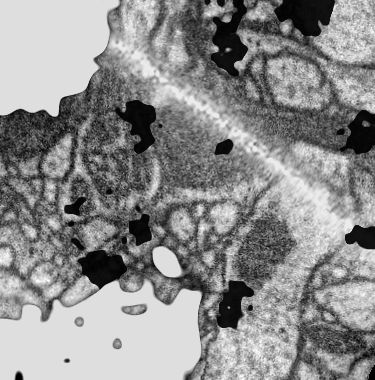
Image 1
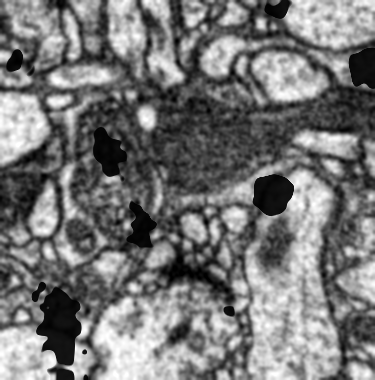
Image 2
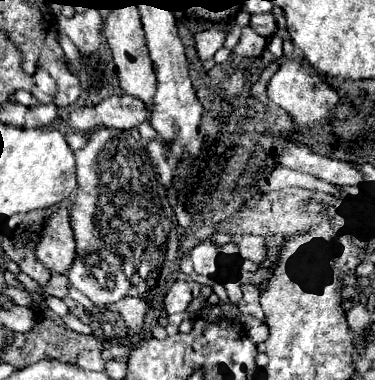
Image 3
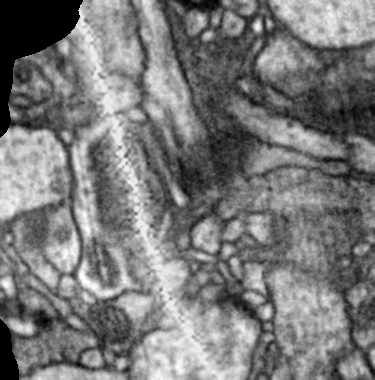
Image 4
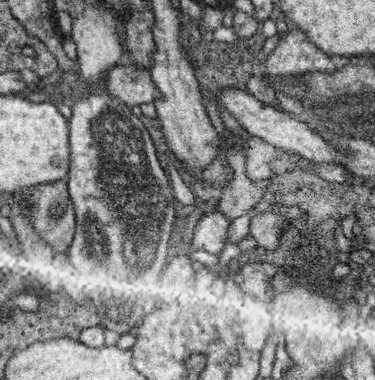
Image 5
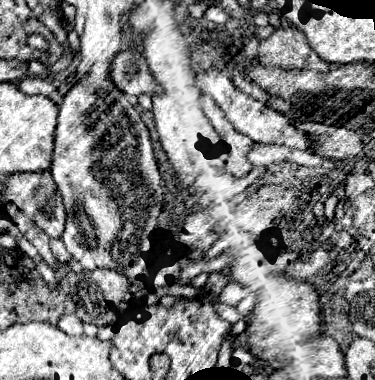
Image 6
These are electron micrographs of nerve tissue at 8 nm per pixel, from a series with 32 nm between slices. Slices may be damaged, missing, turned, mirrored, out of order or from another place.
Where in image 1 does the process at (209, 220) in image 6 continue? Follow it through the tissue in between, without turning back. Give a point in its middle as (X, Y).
(179, 223)

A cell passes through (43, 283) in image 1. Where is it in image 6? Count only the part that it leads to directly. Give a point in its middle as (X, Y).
(70, 325)

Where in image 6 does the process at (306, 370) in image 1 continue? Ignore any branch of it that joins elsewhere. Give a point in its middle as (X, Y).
(360, 356)

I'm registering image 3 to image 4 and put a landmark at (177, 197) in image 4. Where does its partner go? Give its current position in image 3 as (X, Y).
(181, 217)

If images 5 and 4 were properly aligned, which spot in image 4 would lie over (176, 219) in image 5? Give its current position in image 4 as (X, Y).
(172, 222)

